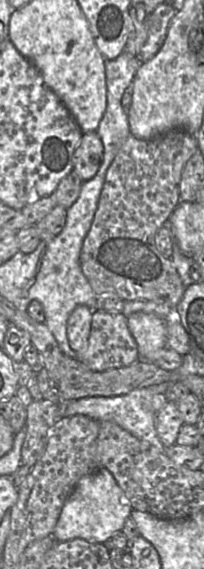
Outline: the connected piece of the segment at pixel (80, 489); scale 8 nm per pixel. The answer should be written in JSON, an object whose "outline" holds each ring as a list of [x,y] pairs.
{"outline":[[[104,467],[83,476],[67,498],[52,537],[57,543],[84,539],[91,543],[103,543],[116,532],[122,531],[125,521],[131,516],[133,507],[124,491],[109,470]]]}

